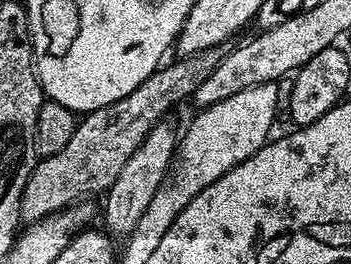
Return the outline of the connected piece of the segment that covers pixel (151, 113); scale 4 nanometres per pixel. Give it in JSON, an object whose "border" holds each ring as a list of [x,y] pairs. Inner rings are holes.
{"border":[[[223,44],[180,56],[174,65],[166,64],[158,68],[146,81],[139,83],[131,95],[123,95],[123,99],[107,107],[99,107],[94,113],[84,114],[78,120],[75,135],[71,135],[67,147],[63,147],[63,151],[55,151],[55,155],[40,158],[34,165],[19,199],[21,221],[41,221],[70,205],[92,198],[92,193],[104,194],[115,183],[119,171],[123,171],[123,163],[135,155],[139,143],[143,143],[151,127],[155,127],[168,114],[165,112],[175,108],[184,97],[185,100],[192,98],[199,83],[203,83],[211,71],[219,67],[229,51],[230,46]]]}

